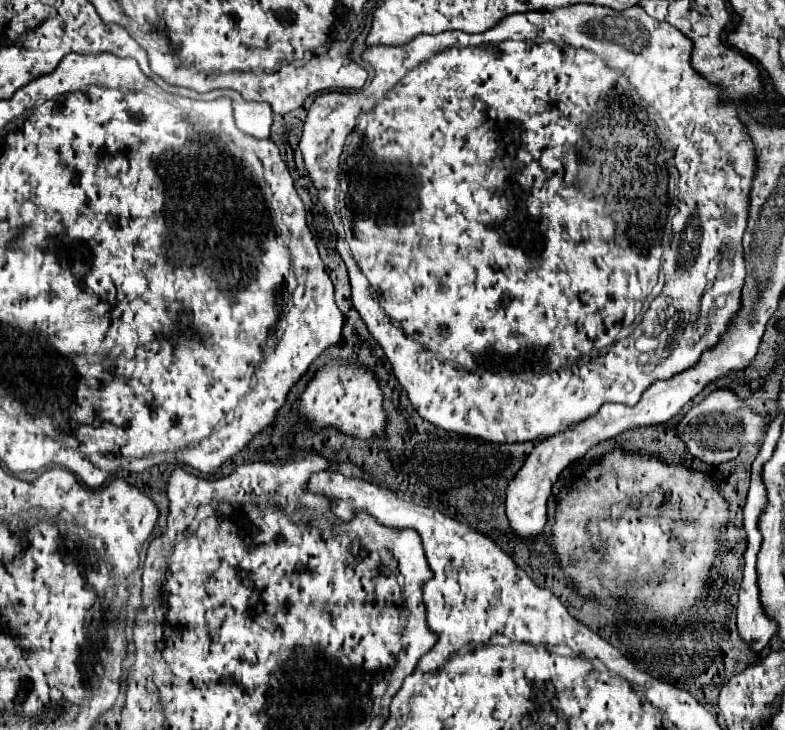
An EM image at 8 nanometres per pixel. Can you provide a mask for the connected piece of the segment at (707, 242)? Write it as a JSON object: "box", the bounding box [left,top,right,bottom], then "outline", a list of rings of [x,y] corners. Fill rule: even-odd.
{"box":[299,5,757,443],"outline":[[[581,5],[581,27],[577,27],[577,31],[581,31],[581,39],[577,39],[581,47],[565,47],[565,43],[555,43],[565,41],[549,43],[549,39],[533,39],[531,37],[533,25],[527,25],[527,21],[523,21],[521,25],[521,15],[523,13],[509,15],[501,23],[497,23],[491,31],[485,31],[481,35],[469,35],[463,31],[453,30],[437,35],[419,35],[401,47],[375,45],[365,49],[361,57],[363,61],[371,63],[371,67],[375,69],[375,93],[371,93],[371,97],[367,99],[363,99],[365,95],[357,91],[351,93],[329,91],[317,95],[311,107],[307,109],[307,119],[299,143],[309,177],[313,179],[315,189],[319,189],[317,195],[319,203],[323,203],[323,207],[331,215],[331,221],[337,231],[337,251],[349,269],[353,305],[359,311],[361,319],[365,321],[367,329],[371,331],[373,339],[385,351],[393,367],[393,373],[399,385],[407,391],[415,411],[435,427],[441,427],[445,431],[455,431],[461,435],[481,437],[491,443],[523,443],[567,431],[575,423],[581,423],[591,415],[595,415],[605,403],[637,405],[641,395],[651,387],[651,383],[659,379],[669,379],[681,371],[687,371],[689,367],[695,367],[701,353],[707,351],[709,347],[715,347],[721,341],[721,335],[727,331],[735,315],[735,309],[741,309],[741,289],[745,285],[745,261],[743,261],[743,247],[741,247],[741,261],[733,259],[731,263],[725,261],[719,255],[719,251],[723,247],[733,247],[733,243],[737,245],[735,237],[743,237],[749,219],[747,217],[749,191],[757,175],[755,143],[749,135],[747,125],[739,119],[737,105],[729,97],[725,97],[725,91],[717,83],[709,83],[703,75],[693,71],[691,67],[693,41],[687,39],[681,31],[677,31],[669,23],[661,23],[649,17],[647,11],[643,11],[643,7],[639,5],[625,11],[613,11],[599,5]],[[627,15],[629,19],[637,19],[637,23],[645,27],[643,35],[649,37],[639,37],[633,45],[627,45]],[[483,35],[521,35],[521,39],[483,39]],[[619,49],[621,49],[621,69],[615,69],[607,65],[607,61]],[[353,127],[355,131],[351,135],[351,151],[345,151],[343,155],[345,181],[351,181],[351,205],[355,205],[353,243],[349,249],[349,243],[345,239],[345,227],[341,215],[337,213],[335,191],[337,191],[337,175],[340,172],[343,143]],[[673,147],[675,147],[677,169],[673,167]],[[729,267],[731,267],[731,275],[725,275],[723,271]],[[733,271],[737,271],[739,283],[737,279],[733,279]],[[653,323],[661,325],[659,329],[663,329],[663,333],[667,335],[665,341],[653,343],[649,339],[653,335]]]}

